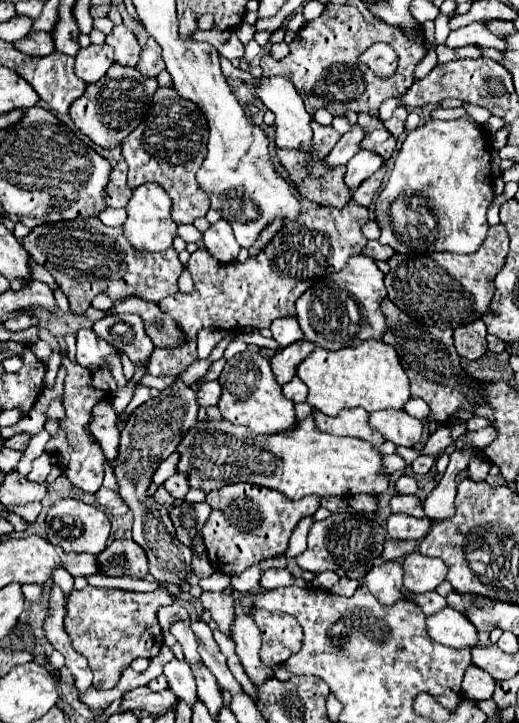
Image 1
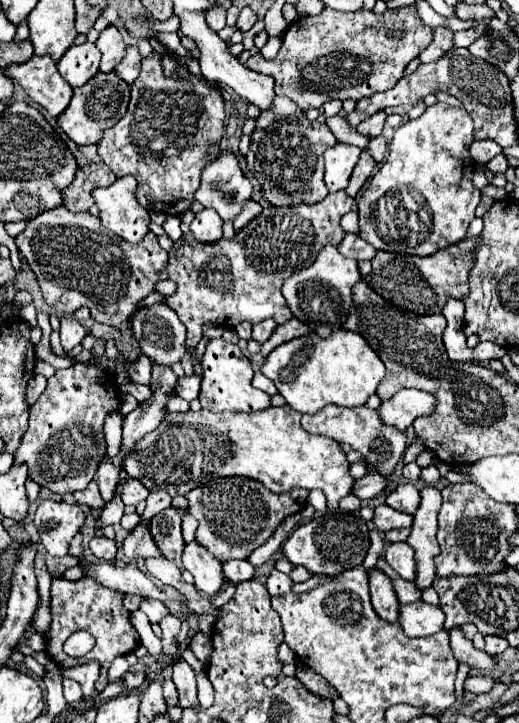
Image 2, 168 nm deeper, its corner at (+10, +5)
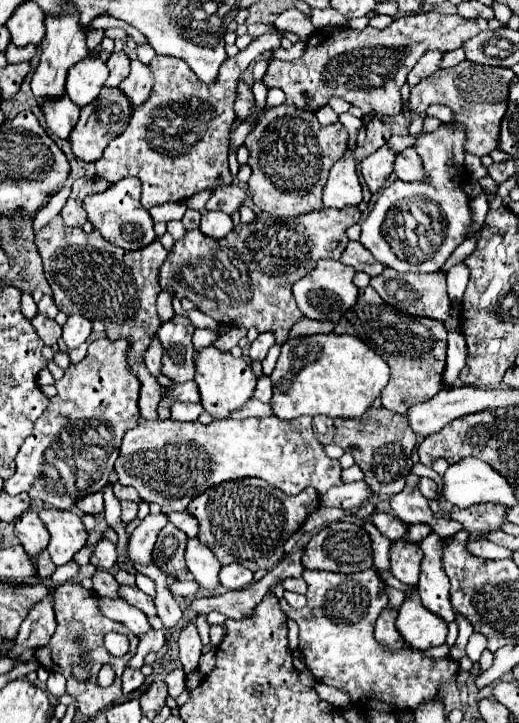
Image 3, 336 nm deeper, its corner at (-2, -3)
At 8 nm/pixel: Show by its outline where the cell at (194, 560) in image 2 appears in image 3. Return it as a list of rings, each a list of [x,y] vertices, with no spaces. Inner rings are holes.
[[[188,538],[188,548],[186,548],[186,564],[188,570],[194,574],[198,584],[206,590],[218,590],[220,588],[220,564],[214,556],[214,552],[200,544],[198,538]]]

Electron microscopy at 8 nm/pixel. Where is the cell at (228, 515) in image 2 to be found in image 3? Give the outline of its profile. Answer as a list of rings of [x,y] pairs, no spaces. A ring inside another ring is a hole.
[[[260,478],[230,480],[208,488],[196,496],[188,512],[200,522],[200,542],[208,546],[220,564],[238,562],[252,572],[266,568],[272,570],[284,556],[284,542],[302,528],[304,520],[320,506],[320,496],[314,488],[306,488],[298,496],[286,496],[278,488]]]

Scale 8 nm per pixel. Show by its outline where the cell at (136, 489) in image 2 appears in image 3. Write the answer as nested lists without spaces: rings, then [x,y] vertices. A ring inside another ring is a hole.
[[[114,482],[114,494],[116,494],[118,500],[132,500],[132,502],[136,502],[136,504],[142,502],[142,500],[140,500],[140,494],[136,492],[136,488],[132,488],[132,486],[122,486],[120,482]]]

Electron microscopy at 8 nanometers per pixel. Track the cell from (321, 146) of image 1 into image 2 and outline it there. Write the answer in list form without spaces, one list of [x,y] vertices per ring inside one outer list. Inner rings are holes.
[[[276,96],[272,106],[268,110],[264,110],[258,120],[256,120],[256,128],[250,134],[250,150],[246,154],[246,164],[250,174],[260,182],[262,186],[262,194],[264,200],[272,206],[296,206],[296,204],[314,204],[320,202],[328,196],[328,188],[324,184],[324,150],[334,146],[336,138],[330,132],[330,128],[318,120],[310,122],[306,118],[306,114],[288,98],[284,96]]]

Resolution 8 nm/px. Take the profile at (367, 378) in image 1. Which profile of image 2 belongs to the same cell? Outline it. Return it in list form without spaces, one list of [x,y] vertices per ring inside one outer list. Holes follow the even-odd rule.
[[[336,330],[328,338],[306,334],[274,348],[264,360],[260,372],[270,378],[278,394],[292,410],[302,414],[320,412],[328,404],[342,408],[364,406],[384,378],[384,364],[368,342],[350,330]]]

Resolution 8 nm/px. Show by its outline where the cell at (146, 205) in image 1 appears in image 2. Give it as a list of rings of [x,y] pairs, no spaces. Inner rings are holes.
[[[122,176],[106,188],[92,190],[98,208],[98,218],[104,228],[112,230],[128,242],[140,242],[148,232],[148,210],[136,204],[136,178]]]

